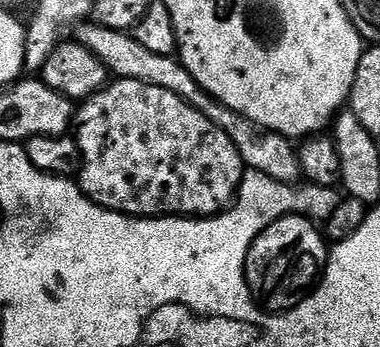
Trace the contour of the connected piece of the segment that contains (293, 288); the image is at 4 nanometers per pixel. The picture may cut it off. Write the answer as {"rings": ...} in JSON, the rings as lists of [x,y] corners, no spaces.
{"rings":[[[281,217],[253,240],[245,257],[245,283],[262,310],[279,313],[292,309],[314,288],[327,260],[327,241],[308,217]]]}

